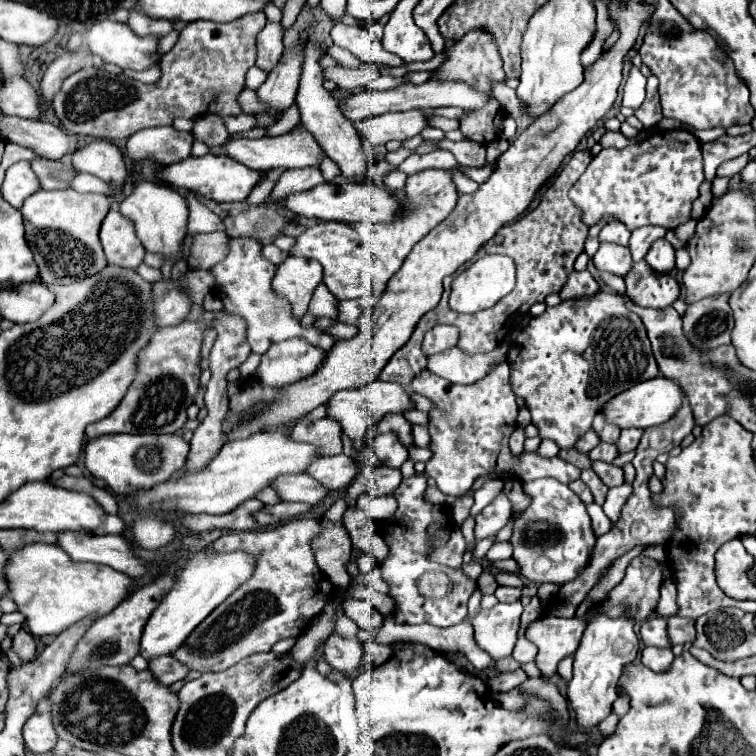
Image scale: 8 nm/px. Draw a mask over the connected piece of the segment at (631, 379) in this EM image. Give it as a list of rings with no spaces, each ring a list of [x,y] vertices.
[[[606,290],[594,296],[562,300],[558,306],[548,306],[544,314],[534,316],[508,350],[508,364],[512,370],[512,390],[530,408],[532,424],[540,428],[542,438],[552,438],[560,448],[574,448],[576,440],[592,428],[594,416],[608,400],[660,374],[642,320],[626,308],[616,292]]]

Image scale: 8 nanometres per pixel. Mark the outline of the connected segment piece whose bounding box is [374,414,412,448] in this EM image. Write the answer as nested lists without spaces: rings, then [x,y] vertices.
[[[386,414],[378,424],[374,424],[376,428],[376,434],[382,434],[382,432],[398,432],[400,440],[404,440],[404,444],[410,448],[412,446],[412,432],[410,432],[410,422],[402,416],[402,414]]]

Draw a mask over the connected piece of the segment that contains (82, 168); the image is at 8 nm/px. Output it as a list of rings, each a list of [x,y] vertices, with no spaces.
[[[92,140],[88,146],[72,154],[72,164],[78,172],[88,172],[114,186],[112,196],[122,194],[128,170],[124,156],[116,144],[108,140]]]

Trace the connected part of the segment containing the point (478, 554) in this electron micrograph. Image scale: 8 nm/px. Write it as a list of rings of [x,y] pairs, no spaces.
[[[496,535],[490,536],[483,540],[480,540],[476,543],[474,550],[472,551],[472,555],[475,558],[482,558],[486,555],[487,551],[491,548],[491,546],[495,543]]]

